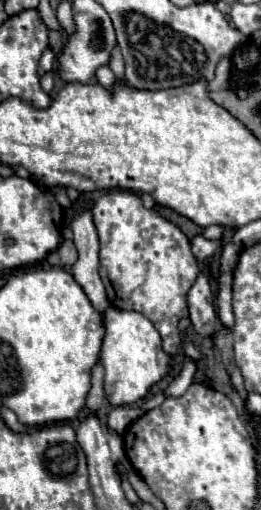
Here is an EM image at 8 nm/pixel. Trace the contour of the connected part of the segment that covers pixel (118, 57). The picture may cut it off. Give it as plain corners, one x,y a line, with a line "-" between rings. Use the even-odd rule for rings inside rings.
114,48
112,60
110,60
110,68
112,68
112,72
120,78
120,82
124,82
124,62
122,62
122,54
120,54
118,48

